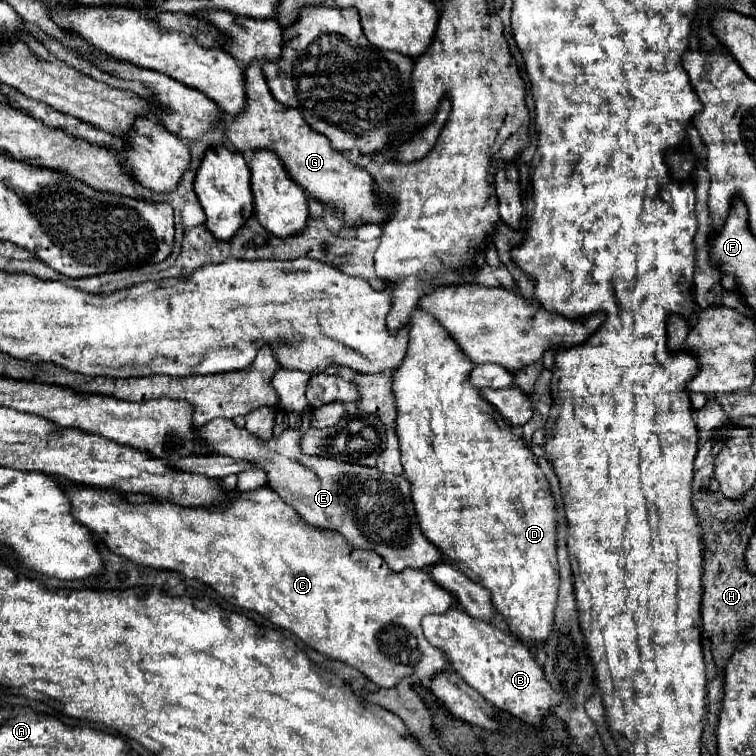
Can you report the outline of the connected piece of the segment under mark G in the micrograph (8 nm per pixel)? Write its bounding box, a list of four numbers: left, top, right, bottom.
[224,64,392,226]

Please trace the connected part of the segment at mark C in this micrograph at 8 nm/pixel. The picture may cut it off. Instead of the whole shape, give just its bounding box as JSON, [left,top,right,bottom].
[66,484,454,688]

